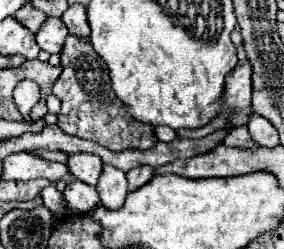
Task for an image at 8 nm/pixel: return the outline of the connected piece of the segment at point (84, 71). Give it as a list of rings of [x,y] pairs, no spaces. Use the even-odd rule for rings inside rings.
[[[68,36],[68,40],[62,46],[60,52],[60,66],[62,74],[58,82],[54,84],[54,94],[60,98],[60,122],[58,126],[70,134],[78,136],[82,140],[94,140],[96,144],[110,148],[112,152],[122,152],[130,148],[147,150],[156,145],[153,126],[142,124],[128,116],[128,110],[118,100],[118,96],[112,92],[110,80],[108,80],[108,68],[104,60],[94,52],[88,38],[76,38]]]

